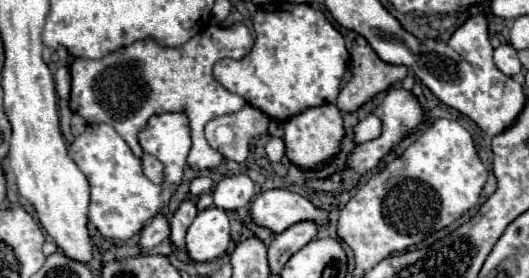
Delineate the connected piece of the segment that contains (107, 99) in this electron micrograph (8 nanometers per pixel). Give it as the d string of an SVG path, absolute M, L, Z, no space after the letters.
M243 23L231 27L211 25L203 33L189 39L177 49L161 47L151 39L135 41L133 45L115 51L103 59L77 59L69 65L71 73L71 111L81 115L87 123L107 123L125 139L131 151L141 159L143 173L153 181L165 179L163 165L147 155L137 141L137 133L147 125L153 113L185 111L193 129L193 169L213 169L221 165L223 155L215 151L205 135L203 127L217 115L235 113L245 105L245 99L227 91L213 77L213 65L219 59L241 59L253 47L253 37Z

